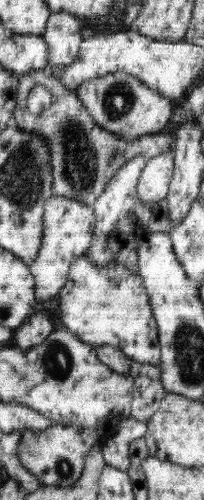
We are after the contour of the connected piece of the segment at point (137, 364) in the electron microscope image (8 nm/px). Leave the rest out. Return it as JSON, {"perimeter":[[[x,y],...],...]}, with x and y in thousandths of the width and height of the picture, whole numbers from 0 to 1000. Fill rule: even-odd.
{"perimeter":[[[642,718],[632,744],[657,758],[637,832],[725,844],[824,786],[789,762],[789,734]]]}

